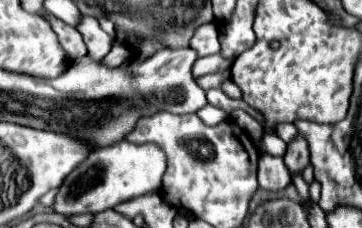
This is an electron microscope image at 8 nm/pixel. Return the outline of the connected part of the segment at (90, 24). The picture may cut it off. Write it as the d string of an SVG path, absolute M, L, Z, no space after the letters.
M83 16L81 24L77 26L77 30L83 34L83 40L87 44L87 56L91 60L103 60L111 48L113 48L113 36L109 36L107 32L101 30L97 18L91 16Z

